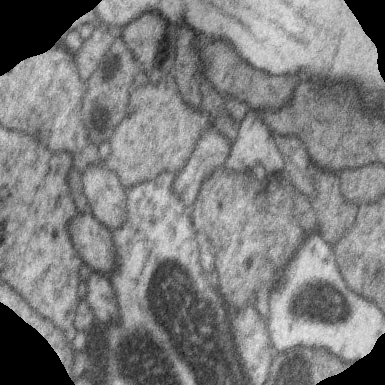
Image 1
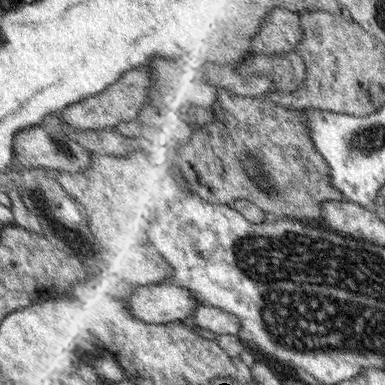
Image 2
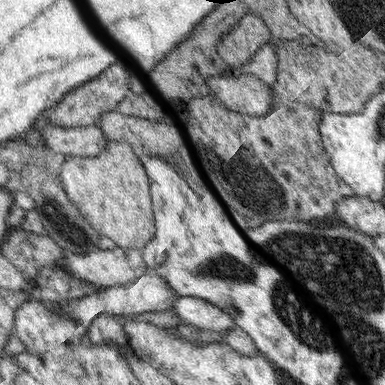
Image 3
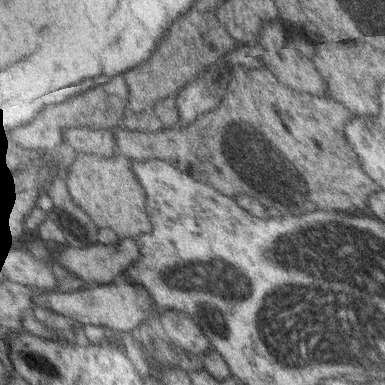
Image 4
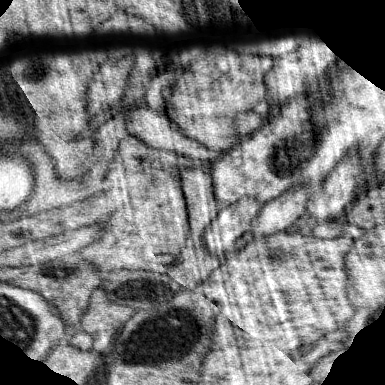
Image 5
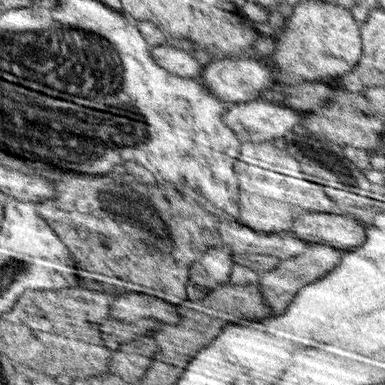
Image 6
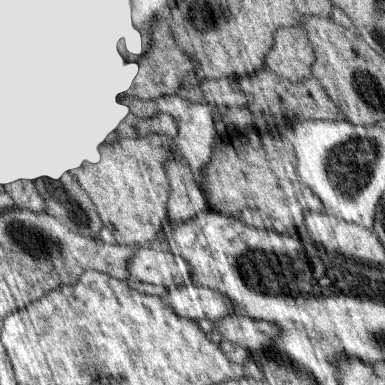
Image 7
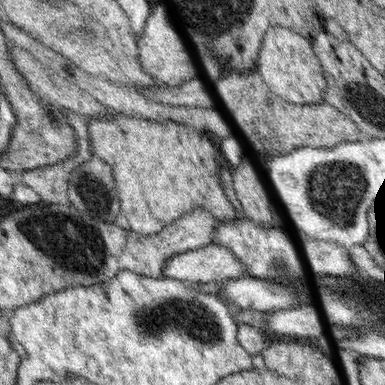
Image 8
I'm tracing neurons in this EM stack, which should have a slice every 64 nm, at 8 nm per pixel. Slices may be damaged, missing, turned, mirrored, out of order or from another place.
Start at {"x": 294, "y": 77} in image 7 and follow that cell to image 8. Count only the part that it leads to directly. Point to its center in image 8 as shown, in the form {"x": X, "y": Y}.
{"x": 286, "y": 60}

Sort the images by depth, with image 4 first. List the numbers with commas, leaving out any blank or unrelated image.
4, 3, 6, 2, 1, 7, 5, 8

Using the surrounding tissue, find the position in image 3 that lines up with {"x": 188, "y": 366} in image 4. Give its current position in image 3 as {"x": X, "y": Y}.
{"x": 193, "y": 345}

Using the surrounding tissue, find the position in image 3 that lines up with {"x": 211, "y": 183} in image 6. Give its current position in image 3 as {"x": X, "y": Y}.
{"x": 178, "y": 207}

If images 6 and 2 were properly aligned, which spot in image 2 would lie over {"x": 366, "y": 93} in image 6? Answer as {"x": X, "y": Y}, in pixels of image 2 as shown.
{"x": 7, "y": 285}

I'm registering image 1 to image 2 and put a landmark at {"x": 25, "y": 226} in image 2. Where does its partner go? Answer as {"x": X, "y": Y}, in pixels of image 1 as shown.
{"x": 74, "y": 67}

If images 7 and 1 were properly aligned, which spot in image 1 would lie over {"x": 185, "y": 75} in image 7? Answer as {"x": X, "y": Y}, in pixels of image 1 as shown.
{"x": 283, "y": 118}

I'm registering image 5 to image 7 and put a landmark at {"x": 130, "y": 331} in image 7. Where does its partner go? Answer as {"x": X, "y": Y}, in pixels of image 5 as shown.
{"x": 256, "y": 305}

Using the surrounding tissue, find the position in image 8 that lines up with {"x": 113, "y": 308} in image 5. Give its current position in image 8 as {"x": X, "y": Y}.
{"x": 57, "y": 185}

